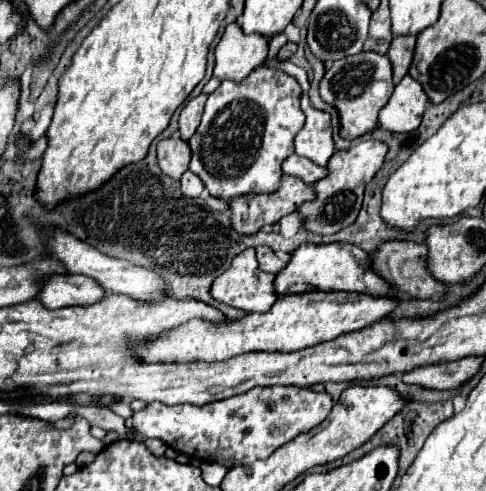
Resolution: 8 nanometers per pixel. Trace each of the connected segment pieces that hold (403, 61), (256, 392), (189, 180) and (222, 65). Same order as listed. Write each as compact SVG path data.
M395 36L389 46L389 60L393 64L393 82L399 84L401 78L409 72L409 66L413 62L415 52L415 40L417 36Z
M257 386L245 394L207 406L167 406L151 402L145 410L133 414L133 430L139 440L157 438L181 454L233 468L237 464L253 464L255 460L269 458L279 446L317 428L329 416L331 408L333 402L327 392L313 392L297 386Z
M187 170L181 178L181 192L187 198L199 198L199 196L203 196L205 188L203 188L203 182L199 180L199 176L195 176L193 172Z
M237 22L225 28L215 48L215 72L219 80L243 80L253 68L267 58L269 38L261 34L245 34Z

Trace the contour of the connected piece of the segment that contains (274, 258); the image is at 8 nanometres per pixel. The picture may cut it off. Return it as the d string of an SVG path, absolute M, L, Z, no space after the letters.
M259 246L257 248L257 260L259 260L259 268L263 272L269 272L269 274L279 274L287 264L285 260L281 260L271 248L267 246Z

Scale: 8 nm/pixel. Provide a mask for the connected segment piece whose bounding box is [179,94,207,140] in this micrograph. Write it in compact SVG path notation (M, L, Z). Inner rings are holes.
M199 94L197 98L189 100L187 106L181 110L181 116L179 116L179 132L181 132L181 138L183 140L189 140L195 134L195 130L197 130L197 126L201 122L205 100L207 100L207 94Z

